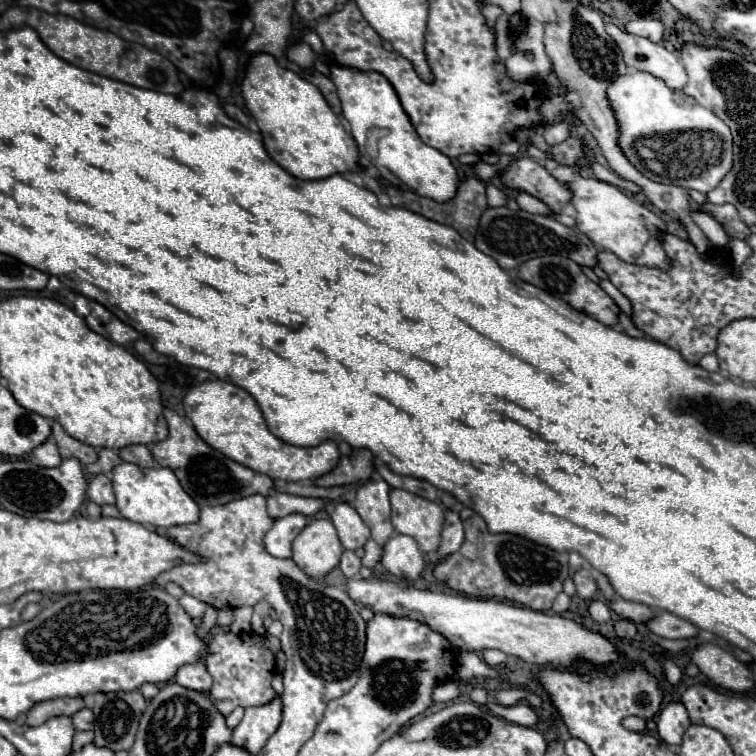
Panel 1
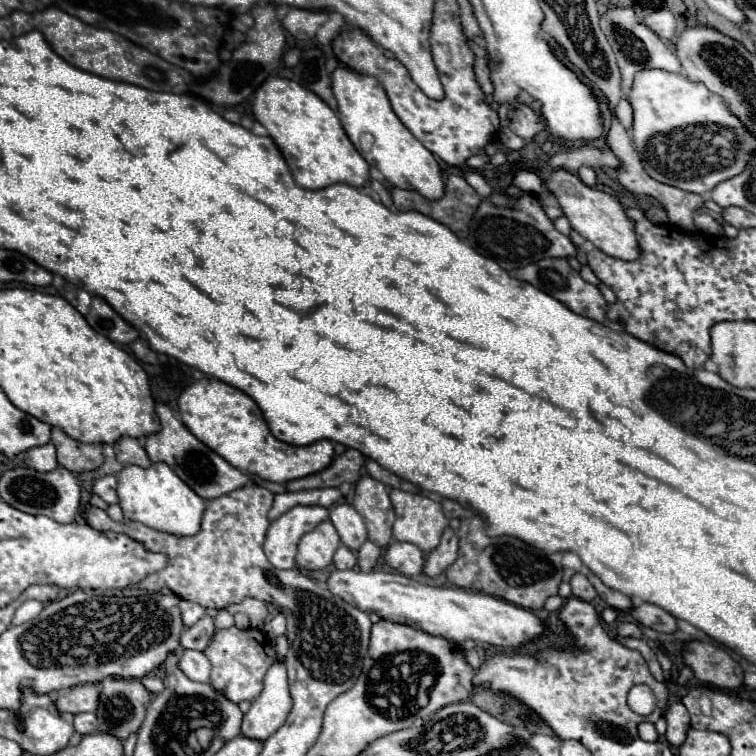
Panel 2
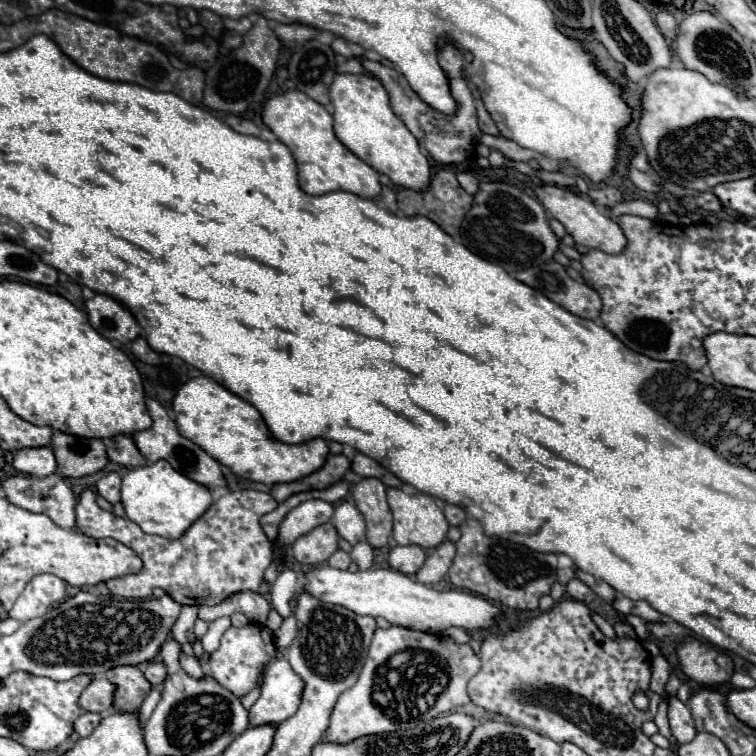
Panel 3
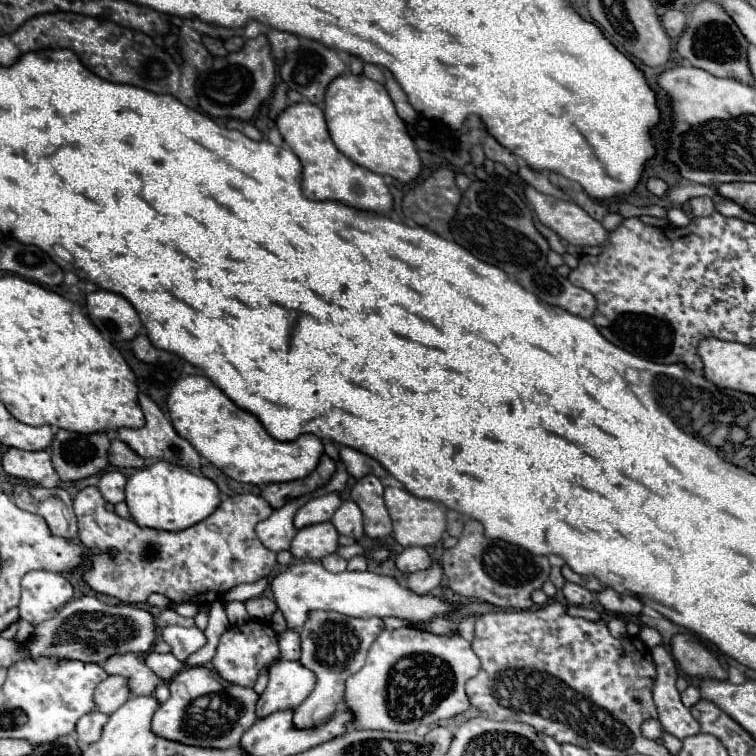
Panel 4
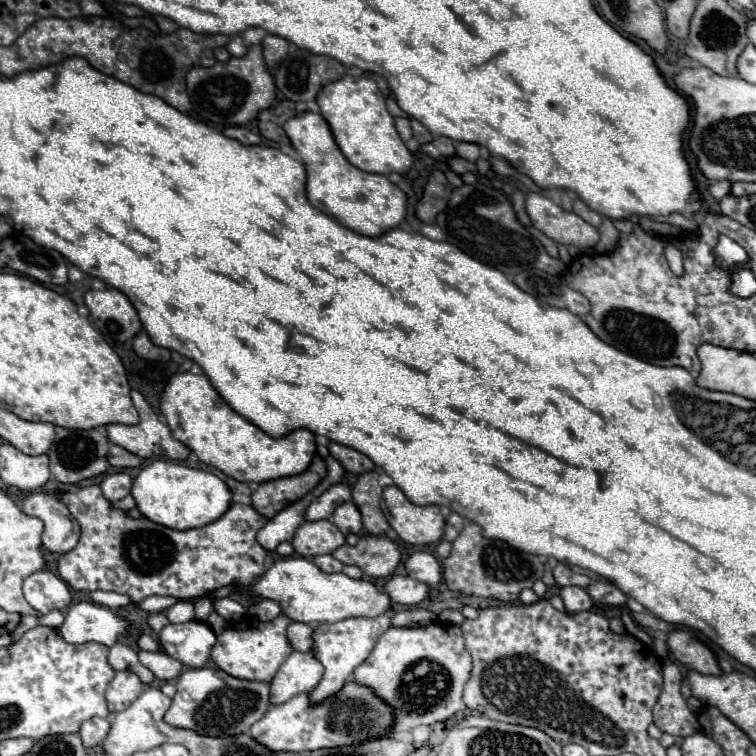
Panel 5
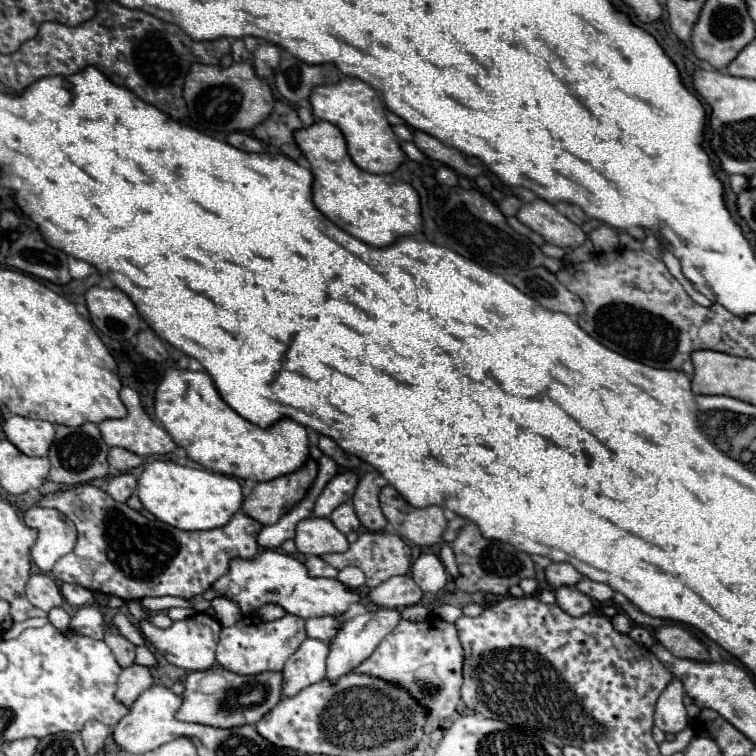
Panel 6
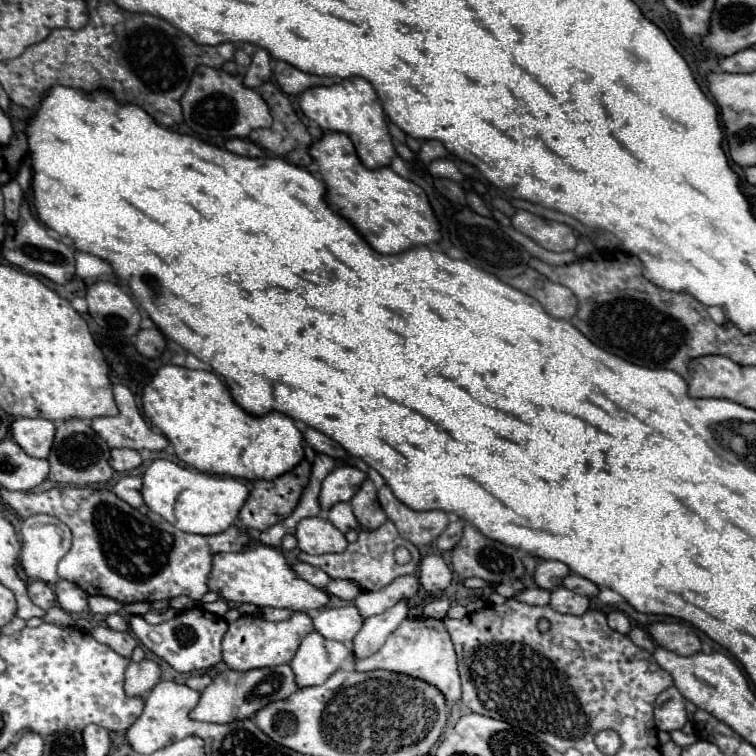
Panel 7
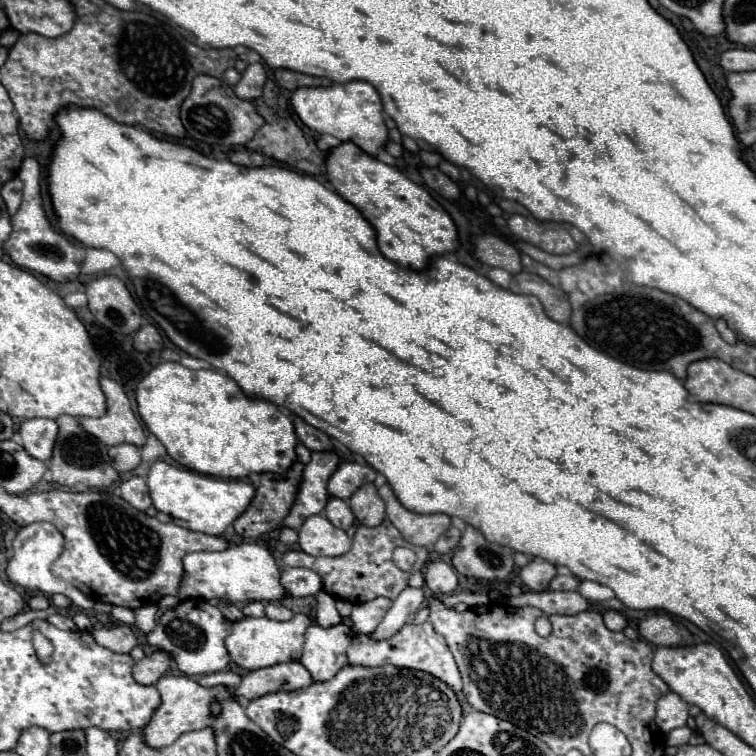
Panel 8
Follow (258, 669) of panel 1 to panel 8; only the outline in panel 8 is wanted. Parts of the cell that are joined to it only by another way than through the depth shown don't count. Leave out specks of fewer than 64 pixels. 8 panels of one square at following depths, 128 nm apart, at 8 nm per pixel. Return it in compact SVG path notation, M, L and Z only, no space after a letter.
M296 614L286 622L276 622L266 616L244 618L232 624L232 634L226 638L226 648L232 662L236 662L244 670L258 670L280 662L300 660L300 652L304 646L304 632L308 626L310 626L310 618L304 614Z

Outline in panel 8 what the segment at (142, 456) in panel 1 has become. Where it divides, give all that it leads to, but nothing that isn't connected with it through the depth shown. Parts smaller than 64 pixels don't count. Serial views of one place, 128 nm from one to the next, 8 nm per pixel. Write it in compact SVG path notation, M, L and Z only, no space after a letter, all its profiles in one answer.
M118 444L108 448L108 456L112 458L112 466L118 472L130 472L140 464L140 448L134 444Z

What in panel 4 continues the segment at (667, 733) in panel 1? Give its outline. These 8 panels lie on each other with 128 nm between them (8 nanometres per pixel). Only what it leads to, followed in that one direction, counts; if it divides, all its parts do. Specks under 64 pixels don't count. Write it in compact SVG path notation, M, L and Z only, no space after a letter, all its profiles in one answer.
M662 646L652 648L652 658L658 668L654 684L654 702L658 708L658 722L664 732L684 740L700 732L700 724L694 720L690 710L682 704L680 692L676 690L678 670L674 658Z

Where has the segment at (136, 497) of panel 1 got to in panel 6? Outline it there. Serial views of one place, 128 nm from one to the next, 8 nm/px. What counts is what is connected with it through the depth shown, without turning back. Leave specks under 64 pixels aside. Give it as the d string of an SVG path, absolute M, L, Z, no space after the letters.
M154 460L146 466L138 480L136 494L148 512L180 530L222 528L242 506L242 488L236 478L180 466L168 460Z

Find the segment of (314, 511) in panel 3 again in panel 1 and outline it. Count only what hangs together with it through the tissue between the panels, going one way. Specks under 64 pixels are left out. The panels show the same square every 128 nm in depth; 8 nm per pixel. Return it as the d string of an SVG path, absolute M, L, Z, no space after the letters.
M288 514L284 518L274 520L274 526L264 536L266 550L276 558L292 556L292 540L300 534L300 530L308 524L308 516L304 514Z

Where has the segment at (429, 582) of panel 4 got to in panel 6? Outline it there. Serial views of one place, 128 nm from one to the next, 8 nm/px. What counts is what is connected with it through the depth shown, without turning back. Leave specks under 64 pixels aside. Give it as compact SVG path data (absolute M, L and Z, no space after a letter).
M406 574L406 576L394 576L384 584L380 584L378 588L372 588L368 592L368 598L372 604L382 608L406 608L420 602L422 590Z

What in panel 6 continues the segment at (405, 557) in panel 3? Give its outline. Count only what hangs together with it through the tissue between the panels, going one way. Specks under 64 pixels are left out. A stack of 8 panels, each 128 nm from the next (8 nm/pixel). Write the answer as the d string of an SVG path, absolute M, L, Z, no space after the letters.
M420 554L412 564L412 578L424 592L438 592L448 580L448 572L438 556Z

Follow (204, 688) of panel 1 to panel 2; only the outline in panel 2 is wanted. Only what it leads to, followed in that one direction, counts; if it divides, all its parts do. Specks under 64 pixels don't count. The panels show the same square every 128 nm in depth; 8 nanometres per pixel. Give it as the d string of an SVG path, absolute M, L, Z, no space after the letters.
M202 654L202 656L180 656L180 670L194 682L208 682L210 678L210 662L208 658Z

